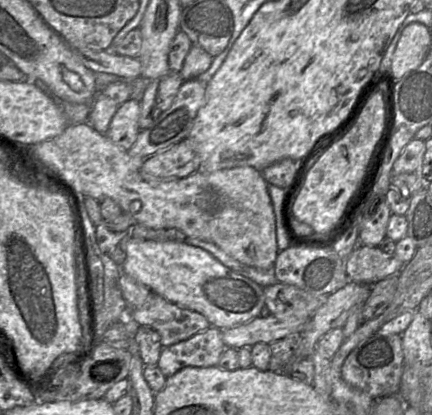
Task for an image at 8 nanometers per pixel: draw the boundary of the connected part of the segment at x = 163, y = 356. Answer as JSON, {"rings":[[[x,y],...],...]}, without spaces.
{"rings":[[[210,326],[189,339],[162,348],[157,366],[165,377],[170,377],[185,367],[217,366],[226,346],[223,331]]]}

